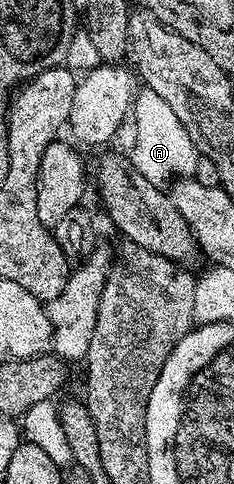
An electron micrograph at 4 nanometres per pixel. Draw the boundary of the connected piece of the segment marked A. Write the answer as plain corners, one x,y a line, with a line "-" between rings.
146,88
140,89
133,103
133,122
135,118
135,151
130,151
129,157
141,172
146,174
167,174
171,180
178,179
177,170
189,170
194,175
197,160
201,157
196,150
193,140
189,140
189,132
185,132
185,124
177,120
173,108
157,96
157,92

